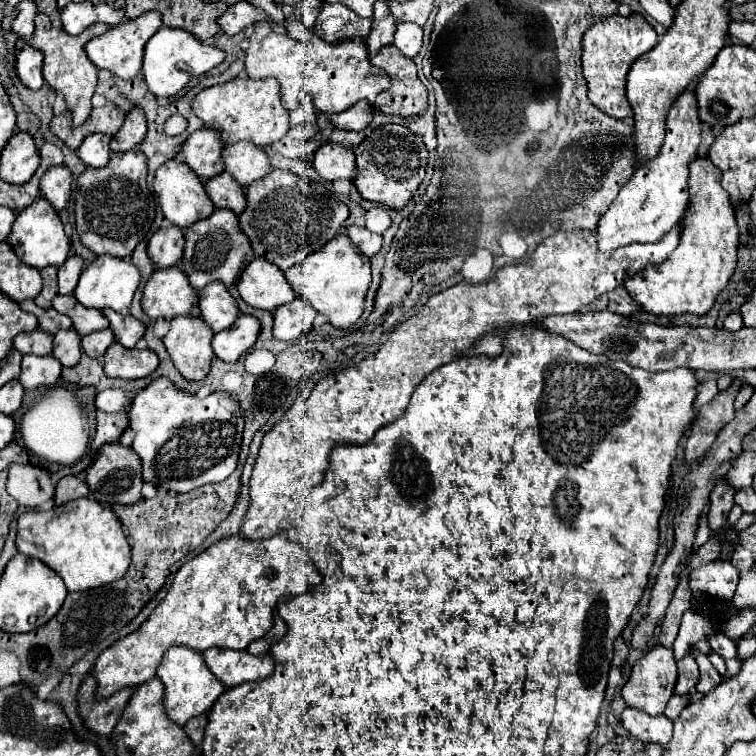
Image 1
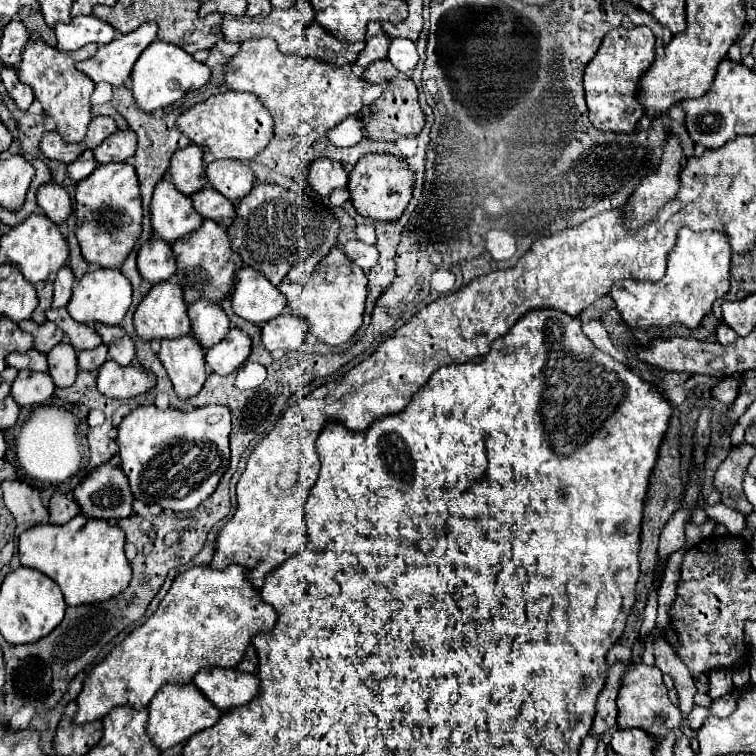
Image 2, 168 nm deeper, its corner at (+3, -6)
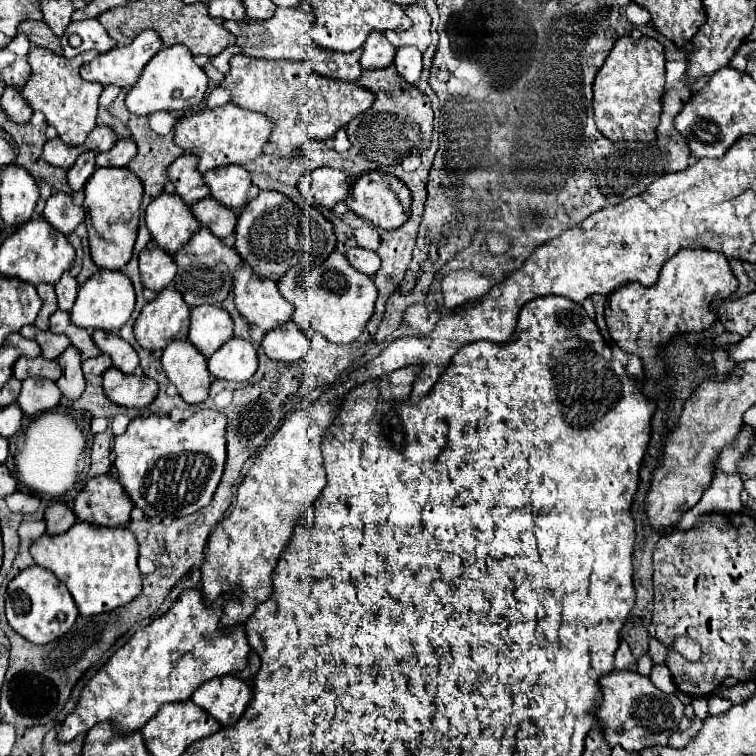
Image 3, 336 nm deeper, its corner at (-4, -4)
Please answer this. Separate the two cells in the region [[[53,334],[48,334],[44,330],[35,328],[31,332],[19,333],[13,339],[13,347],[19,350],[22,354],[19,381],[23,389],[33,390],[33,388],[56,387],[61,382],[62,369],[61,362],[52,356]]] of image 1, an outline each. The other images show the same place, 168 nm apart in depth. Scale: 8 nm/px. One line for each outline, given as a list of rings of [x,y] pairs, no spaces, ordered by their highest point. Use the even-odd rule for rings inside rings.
[[[35,328],[31,332],[19,333],[13,339],[13,347],[22,355],[37,354],[39,356],[52,355],[53,334]]]
[[[25,354],[22,355],[18,379],[26,390],[56,387],[61,382],[63,368],[55,356]]]

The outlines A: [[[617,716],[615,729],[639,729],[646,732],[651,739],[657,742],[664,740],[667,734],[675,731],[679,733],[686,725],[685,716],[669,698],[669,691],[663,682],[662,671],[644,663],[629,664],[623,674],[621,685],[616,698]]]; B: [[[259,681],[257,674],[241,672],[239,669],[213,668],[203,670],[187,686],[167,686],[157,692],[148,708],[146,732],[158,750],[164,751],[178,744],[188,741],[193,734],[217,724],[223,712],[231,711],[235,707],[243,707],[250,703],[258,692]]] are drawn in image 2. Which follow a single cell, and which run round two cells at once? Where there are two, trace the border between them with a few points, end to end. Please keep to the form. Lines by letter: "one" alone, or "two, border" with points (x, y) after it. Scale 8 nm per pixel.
A: one
B: two, border (191, 682), (206, 698), (221, 713)

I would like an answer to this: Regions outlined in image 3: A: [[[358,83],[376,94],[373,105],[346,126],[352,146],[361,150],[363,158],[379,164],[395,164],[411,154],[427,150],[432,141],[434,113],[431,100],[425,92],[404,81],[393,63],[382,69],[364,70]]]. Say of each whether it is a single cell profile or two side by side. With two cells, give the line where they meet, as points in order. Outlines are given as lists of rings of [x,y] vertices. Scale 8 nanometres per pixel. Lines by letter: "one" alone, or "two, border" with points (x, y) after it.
A: one

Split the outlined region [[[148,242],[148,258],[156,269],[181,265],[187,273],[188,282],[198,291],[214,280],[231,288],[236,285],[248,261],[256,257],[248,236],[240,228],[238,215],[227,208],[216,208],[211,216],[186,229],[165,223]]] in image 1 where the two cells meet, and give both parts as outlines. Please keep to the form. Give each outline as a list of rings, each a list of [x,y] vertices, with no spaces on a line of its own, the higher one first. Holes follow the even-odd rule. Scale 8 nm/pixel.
[[[216,208],[211,216],[198,220],[184,229],[185,248],[181,267],[187,273],[188,282],[195,290],[201,290],[209,282],[224,282],[229,289],[236,285],[248,261],[256,257],[248,236],[241,230],[239,217],[227,208]]]
[[[165,223],[148,241],[147,254],[156,269],[180,265],[185,248],[184,229]]]

